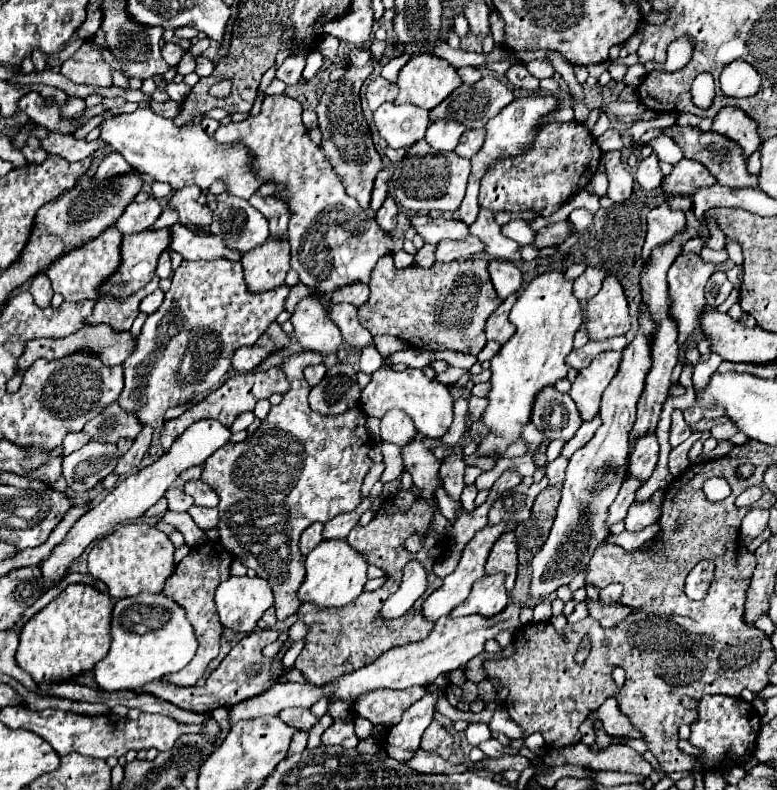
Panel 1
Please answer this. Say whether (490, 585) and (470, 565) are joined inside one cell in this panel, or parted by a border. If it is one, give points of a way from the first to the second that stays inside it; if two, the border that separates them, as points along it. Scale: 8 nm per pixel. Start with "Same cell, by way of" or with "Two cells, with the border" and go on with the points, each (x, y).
Two cells, with the border (449, 617), (449, 614), (457, 606), (460, 606), (461, 602), (465, 601), (465, 598), (469, 597), (473, 584), (486, 575)

